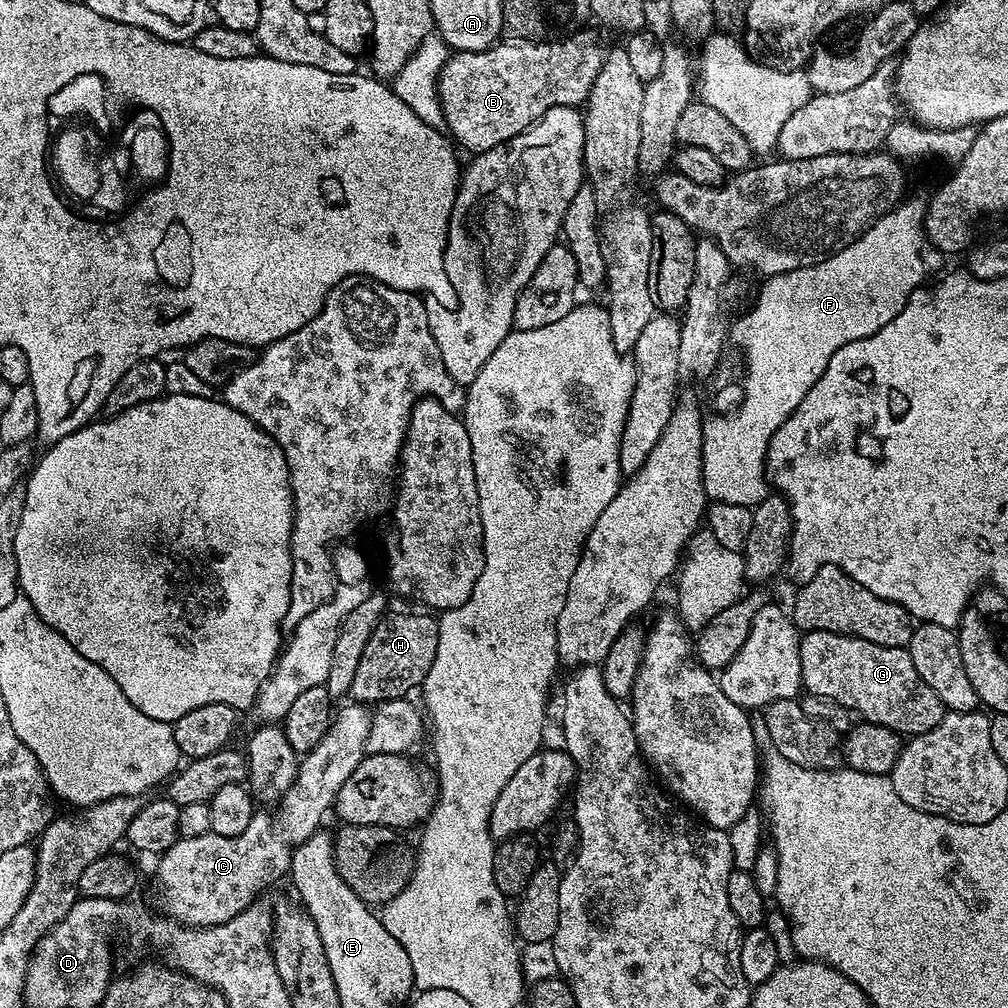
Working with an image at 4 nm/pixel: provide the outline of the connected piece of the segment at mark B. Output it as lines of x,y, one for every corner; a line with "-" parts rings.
577,30
559,42
500,42
484,52
453,51
452,57
444,65
439,65
440,80
436,84
440,91
444,124
451,139
461,149
469,148
472,154
489,152
494,146
522,134
554,106
561,104
576,108
583,105
594,86
594,78
598,78
598,70
602,70
606,55
605,49
600,49
599,38
588,31

